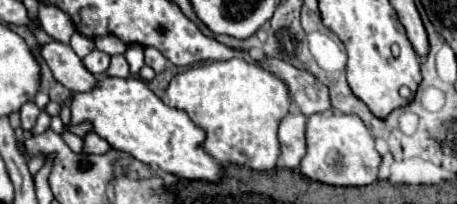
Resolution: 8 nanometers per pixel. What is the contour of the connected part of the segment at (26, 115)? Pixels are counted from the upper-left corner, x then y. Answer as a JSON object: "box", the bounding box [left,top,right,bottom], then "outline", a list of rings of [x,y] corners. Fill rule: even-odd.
{"box":[19,103,41,131],"outline":[[[27,103],[27,105],[23,105],[23,107],[21,107],[21,111],[19,111],[19,113],[21,113],[21,121],[23,121],[23,125],[21,125],[21,127],[23,127],[25,131],[31,131],[41,111],[39,111],[39,107],[37,107],[35,103]]]}

